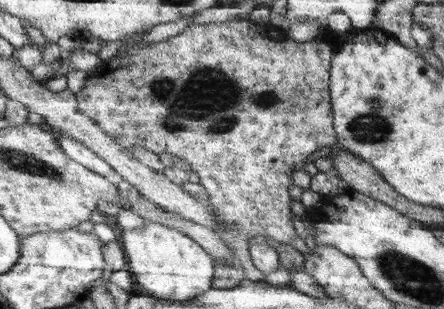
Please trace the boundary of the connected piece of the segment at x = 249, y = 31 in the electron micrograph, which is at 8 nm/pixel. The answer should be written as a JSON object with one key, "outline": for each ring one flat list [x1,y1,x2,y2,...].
{"outline":[[248,18,215,23,191,23,178,35,150,43,147,46,131,47,116,54,103,63,101,69,87,76,84,87,76,94,76,99,82,113,92,118,109,136,116,138,123,148,144,146,155,154,169,153,186,160,192,171,198,175,198,183,209,194,209,199,205,203,207,206,211,206,213,212,224,222,221,238,227,242,227,246,234,253,235,262,239,262,243,268,246,280,265,282,265,274,258,269,250,255,250,240,253,238,273,238,280,243,290,245,300,252,303,258,314,250,313,247,306,244,305,240,303,241,297,236,297,230,295,230,293,218,291,218,291,208,289,208,291,201,293,201,293,198,289,196,289,188,295,186,293,170,295,164,303,162,309,154,313,154,319,148,331,148,335,143,339,143,337,130,334,129,334,111,330,95,334,52,335,48,329,43,326,44,322,39,299,42,291,38,279,39,267,36,267,30,263,28,263,24,253,23]]}

